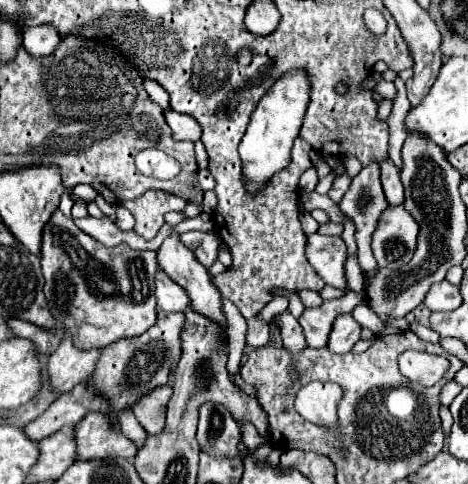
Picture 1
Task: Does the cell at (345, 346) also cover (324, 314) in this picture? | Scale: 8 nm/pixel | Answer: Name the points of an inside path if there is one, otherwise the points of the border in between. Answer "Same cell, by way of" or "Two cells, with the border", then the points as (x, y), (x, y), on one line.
Two cells, with the border (326, 347), (328, 341), (328, 334), (331, 332), (335, 319), (342, 314), (351, 314)

